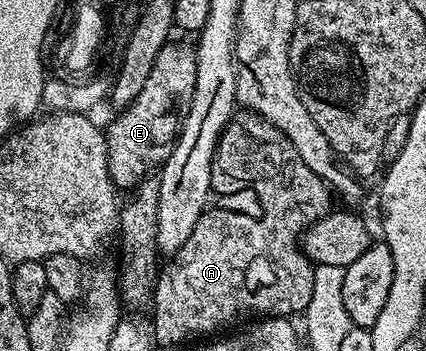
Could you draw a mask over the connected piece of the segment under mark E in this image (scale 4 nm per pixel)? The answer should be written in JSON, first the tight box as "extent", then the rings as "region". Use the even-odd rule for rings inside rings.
{"extent":[106,41,195,188],"region":[[[176,41],[169,42],[162,53],[158,53],[154,69],[150,69],[146,89],[142,89],[132,104],[119,112],[115,116],[116,120],[106,127],[108,172],[117,188],[135,188],[141,180],[164,166],[176,144],[184,113],[194,97],[195,84],[195,50],[191,46],[179,47]]]}

